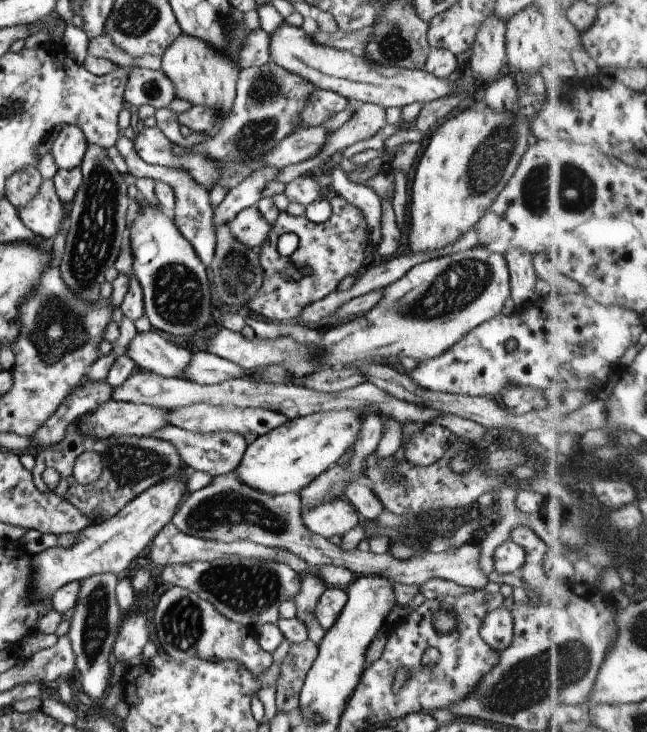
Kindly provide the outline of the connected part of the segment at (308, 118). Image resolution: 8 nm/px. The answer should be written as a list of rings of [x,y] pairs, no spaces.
[[[316,88],[307,102],[304,102],[304,108],[300,112],[302,122],[294,130],[322,125],[334,114],[344,110],[349,101],[337,92]]]

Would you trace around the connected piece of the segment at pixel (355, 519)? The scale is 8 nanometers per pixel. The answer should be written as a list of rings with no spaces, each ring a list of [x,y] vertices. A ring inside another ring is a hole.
[[[336,498],[332,502],[322,502],[310,510],[301,510],[304,526],[318,536],[332,538],[344,536],[356,525],[362,524],[362,517],[346,498]]]

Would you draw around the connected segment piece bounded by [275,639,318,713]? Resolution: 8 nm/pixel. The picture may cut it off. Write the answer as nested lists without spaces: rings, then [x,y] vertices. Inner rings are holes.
[[[310,639],[291,644],[287,656],[281,662],[275,693],[277,712],[290,712],[298,708],[299,694],[314,660],[318,645]]]

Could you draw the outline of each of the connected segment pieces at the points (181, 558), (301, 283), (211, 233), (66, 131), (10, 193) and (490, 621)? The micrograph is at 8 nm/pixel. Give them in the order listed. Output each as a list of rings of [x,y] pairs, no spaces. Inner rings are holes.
[[[172,521],[168,522],[162,530],[153,538],[153,542],[148,554],[150,560],[154,562],[159,570],[166,565],[175,565],[182,563],[191,563],[192,561],[213,561],[222,557],[240,557],[240,558],[256,558],[256,560],[276,560],[276,562],[284,562],[290,568],[294,568],[296,574],[302,575],[309,570],[308,565],[302,558],[281,548],[266,548],[261,544],[254,544],[249,540],[237,540],[231,543],[215,541],[214,539],[203,539],[190,536],[180,532]]]
[[[334,198],[332,206],[332,216],[320,224],[310,222],[306,216],[294,216],[281,211],[266,242],[262,242],[257,250],[263,282],[256,295],[244,304],[245,307],[256,312],[259,317],[272,320],[272,323],[291,322],[292,318],[300,315],[309,304],[336,291],[346,276],[356,278],[365,269],[369,263],[371,235],[362,212],[346,198]],[[286,232],[294,232],[298,236],[297,254],[282,256],[278,252],[278,237]],[[303,266],[310,270],[310,274],[300,278],[298,282],[288,282],[280,274],[284,268],[298,269]]]
[[[128,133],[120,136],[115,146],[118,152],[122,154],[122,158],[126,161],[128,172],[130,172],[129,174],[133,174],[138,178],[148,177],[153,178],[155,181],[162,180],[162,182],[166,182],[166,184],[172,187],[176,197],[176,206],[174,206],[174,210],[171,212],[174,224],[176,224],[176,228],[180,230],[182,236],[192,245],[194,252],[196,252],[196,256],[200,258],[200,262],[208,267],[214,258],[216,244],[216,234],[214,230],[215,209],[210,206],[209,190],[200,186],[198,182],[194,182],[194,178],[192,178],[186,170],[166,168],[160,165],[150,165],[144,162],[144,160],[138,156],[134,148],[134,142],[132,142],[130,134]]]
[[[63,125],[50,148],[56,168],[72,170],[78,167],[84,158],[88,144],[84,132],[78,126]]]
[[[37,166],[20,168],[6,180],[5,198],[14,208],[22,208],[36,196],[38,188],[42,186],[42,180]]]
[[[503,605],[498,610],[486,613],[486,618],[480,626],[482,640],[496,652],[504,652],[512,644],[513,620],[512,614]]]

